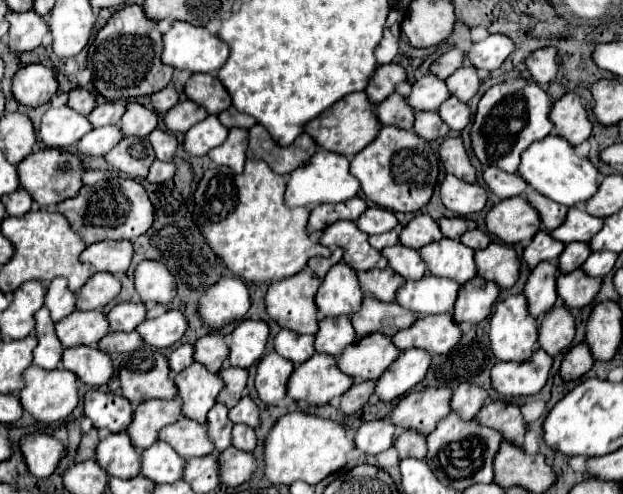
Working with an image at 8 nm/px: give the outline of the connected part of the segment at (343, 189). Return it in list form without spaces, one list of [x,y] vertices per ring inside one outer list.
[[[318,149],[310,163],[298,167],[290,173],[288,187],[286,187],[286,205],[298,207],[298,205],[322,205],[322,203],[338,203],[356,197],[360,191],[358,179],[348,169],[348,157],[340,153],[332,153],[326,149]]]

